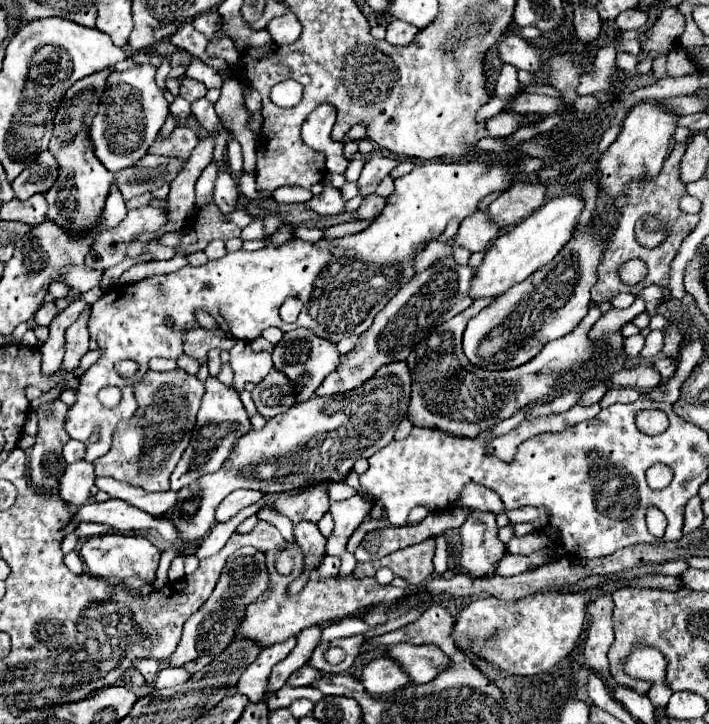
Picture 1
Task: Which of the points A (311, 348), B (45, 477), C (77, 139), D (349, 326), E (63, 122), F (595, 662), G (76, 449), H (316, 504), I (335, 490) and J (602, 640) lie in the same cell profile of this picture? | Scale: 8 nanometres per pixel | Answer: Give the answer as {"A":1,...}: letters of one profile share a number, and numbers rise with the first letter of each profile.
{"A":1,"B":2,"C":3,"D":4,"E":3,"F":5,"G":6,"H":7,"I":8,"J":5}

